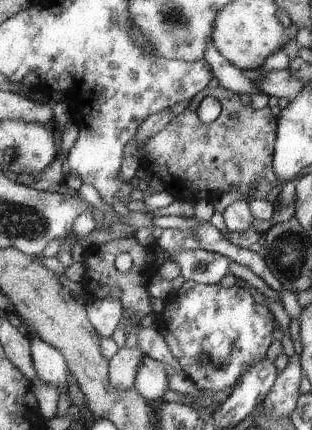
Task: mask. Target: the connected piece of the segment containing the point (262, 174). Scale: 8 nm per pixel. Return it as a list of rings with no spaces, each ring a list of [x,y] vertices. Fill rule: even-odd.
[[[222,87],[205,88],[205,91],[197,92],[197,95],[193,96],[193,99],[189,101],[189,106],[179,116],[174,117],[167,128],[147,140],[147,144],[143,146],[146,156],[141,159],[141,163],[158,172],[168,181],[169,192],[177,201],[187,201],[189,205],[191,202],[191,206],[201,200],[214,202],[231,190],[241,192],[247,197],[248,202],[260,199],[274,204],[285,185],[272,165],[276,138],[277,118],[273,116],[270,107],[242,104],[237,93]],[[207,96],[215,97],[221,104],[221,114],[210,124],[201,122],[197,115],[201,102]]]

